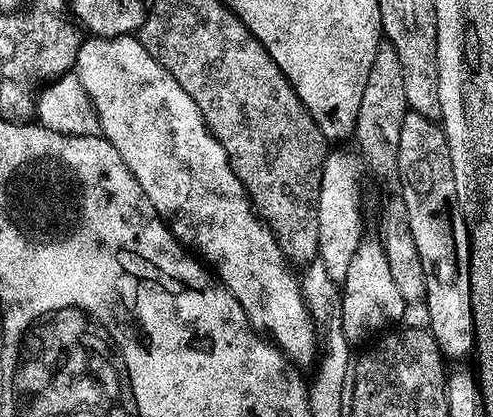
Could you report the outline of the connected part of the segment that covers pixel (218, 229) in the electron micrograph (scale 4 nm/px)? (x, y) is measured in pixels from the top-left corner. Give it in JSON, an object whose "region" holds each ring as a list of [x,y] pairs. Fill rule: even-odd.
{"region":[[[132,35],[109,39],[89,36],[81,40],[74,72],[92,100],[102,136],[122,155],[134,179],[138,179],[142,191],[146,191],[146,199],[154,203],[161,217],[170,219],[172,234],[181,245],[196,245],[195,252],[207,262],[230,295],[238,299],[242,311],[246,311],[248,324],[267,338],[289,362],[300,366],[308,365],[314,359],[316,361],[318,326],[304,301],[300,277],[292,274],[293,266],[285,256],[272,225],[258,212],[227,151],[208,129],[202,111],[198,111],[198,103],[182,91],[182,83],[178,83],[178,79],[174,79],[174,75],[170,75],[170,71],[166,71],[166,67],[162,67],[162,63],[158,63],[158,59],[154,59],[154,55],[150,55],[143,43]]]}

